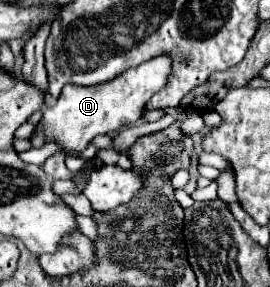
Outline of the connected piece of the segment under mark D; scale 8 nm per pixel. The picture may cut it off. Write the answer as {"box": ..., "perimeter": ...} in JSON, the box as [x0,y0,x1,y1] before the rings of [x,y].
{"box":[37,56,171,152],"perimeter":[[[157,56],[137,68],[129,68],[119,74],[115,80],[97,84],[97,86],[65,86],[61,90],[57,102],[49,108],[43,108],[43,118],[37,124],[37,130],[43,134],[47,142],[55,142],[63,148],[63,152],[81,152],[91,140],[99,134],[113,134],[123,126],[131,126],[141,118],[143,104],[159,92],[167,76],[171,74],[171,58]]]}

